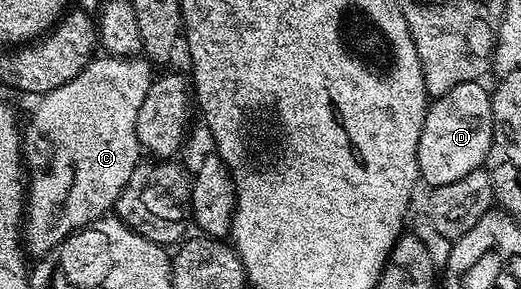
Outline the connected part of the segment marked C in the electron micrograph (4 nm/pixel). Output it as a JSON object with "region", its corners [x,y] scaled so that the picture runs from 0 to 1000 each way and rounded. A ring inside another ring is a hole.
{"region":[[[184,190],[171,211],[169,225],[134,287],[119,287],[104,315],[83,325],[69,363],[69,381],[61,391],[61,408],[42,446],[42,526],[46,533],[46,564],[50,574],[50,720],[46,730],[46,775],[42,782],[42,844],[56,879],[63,875],[63,893],[75,896],[100,865],[106,848],[119,841],[148,792],[157,792],[179,765],[190,765],[221,713],[226,675],[242,647],[242,633],[253,612],[253,595],[261,588],[263,571],[273,557],[273,519],[261,429],[265,426],[265,370],[273,370],[273,343],[280,343],[280,315],[288,315],[296,277],[296,239],[274,194],[217,197],[209,190]]]}

